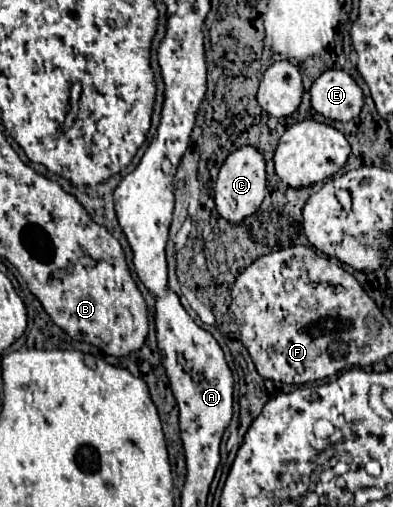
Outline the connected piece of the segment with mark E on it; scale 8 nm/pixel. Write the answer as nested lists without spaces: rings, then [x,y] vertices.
[[[342,69],[324,71],[310,89],[312,107],[320,115],[338,121],[350,121],[360,115],[364,93],[358,83]]]

